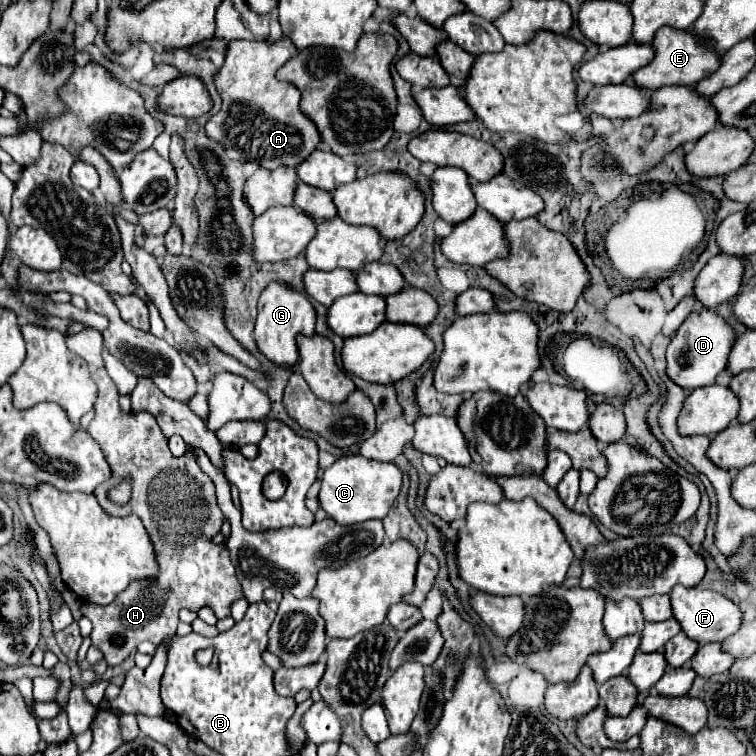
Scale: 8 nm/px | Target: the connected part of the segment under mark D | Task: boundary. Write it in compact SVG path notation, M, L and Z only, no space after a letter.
M703 309L699 315L689 315L689 319L679 327L679 331L667 347L667 377L681 389L713 385L715 377L727 367L727 357L733 343L733 329L715 311Z

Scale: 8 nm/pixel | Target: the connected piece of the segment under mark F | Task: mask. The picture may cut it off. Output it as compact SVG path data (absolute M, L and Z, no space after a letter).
M675 587L669 593L669 599L671 599L671 607L673 607L673 619L677 619L677 623L681 625L681 631L689 639L697 641L699 645L705 645L711 641L723 641L741 627L739 607L717 591L709 591L709 589L701 589L701 587L693 587L693 589Z

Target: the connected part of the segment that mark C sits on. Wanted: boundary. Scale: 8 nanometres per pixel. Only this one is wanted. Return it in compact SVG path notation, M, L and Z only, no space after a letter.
M345 455L337 459L321 475L319 505L339 525L363 523L369 519L383 519L397 499L401 489L401 471L393 463L365 459L361 455Z

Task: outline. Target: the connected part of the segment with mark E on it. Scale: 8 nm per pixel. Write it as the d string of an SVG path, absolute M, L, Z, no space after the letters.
M661 27L655 33L653 39L653 49L655 49L655 57L649 65L645 65L643 69L635 71L631 75L631 81L635 85L639 85L641 89L649 89L655 91L659 87L665 85L695 85L701 79L705 79L707 75L715 73L719 69L719 53L713 53L705 47L703 41L699 41L693 33L689 31L679 31L679 29L671 29L671 27Z

